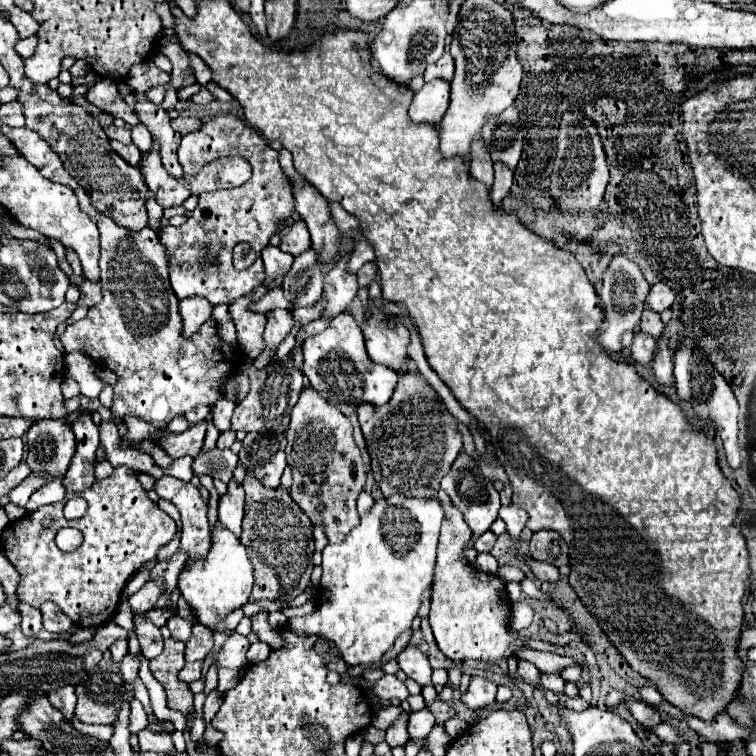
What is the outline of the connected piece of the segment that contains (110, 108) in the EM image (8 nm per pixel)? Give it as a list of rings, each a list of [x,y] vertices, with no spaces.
[[[98,80],[86,94],[88,102],[92,102],[96,108],[100,108],[102,112],[114,116],[114,118],[124,118],[126,124],[130,126],[136,126],[138,124],[138,118],[136,118],[136,112],[134,108],[130,108],[122,96],[118,94],[118,88],[116,88],[116,82],[112,80]]]

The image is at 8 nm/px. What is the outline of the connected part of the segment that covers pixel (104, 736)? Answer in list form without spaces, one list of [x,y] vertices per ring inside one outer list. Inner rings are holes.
[[[73,716],[72,726],[82,734],[87,734],[99,740],[109,741],[113,735],[114,729],[111,725],[91,725],[80,722]]]

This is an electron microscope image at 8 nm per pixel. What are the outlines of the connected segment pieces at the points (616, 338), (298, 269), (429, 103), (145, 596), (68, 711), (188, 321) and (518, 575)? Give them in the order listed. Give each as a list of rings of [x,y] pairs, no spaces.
[[[622,252],[614,254],[614,258],[610,260],[606,272],[604,272],[604,284],[600,290],[600,298],[604,304],[604,312],[606,312],[606,322],[608,328],[604,328],[604,332],[598,336],[600,346],[604,346],[610,352],[620,352],[620,336],[626,330],[634,330],[638,328],[638,320],[642,316],[642,306],[644,306],[644,298],[648,294],[650,286],[644,280],[644,274],[640,272],[638,264],[634,264],[632,260],[628,260]]]
[[[312,250],[296,256],[290,272],[284,276],[282,288],[286,292],[286,298],[298,306],[310,306],[318,302],[318,298],[324,292],[324,276],[322,276],[322,264],[318,264],[316,254]]]
[[[432,80],[426,82],[412,100],[410,118],[414,122],[430,122],[438,124],[446,114],[450,104],[450,82],[446,80]]]
[[[148,580],[132,598],[130,598],[130,606],[132,606],[132,612],[134,614],[142,614],[142,612],[148,612],[156,606],[158,598],[162,596],[164,592],[164,580]]]
[[[64,686],[58,690],[52,690],[46,694],[50,702],[56,702],[56,708],[66,716],[66,720],[72,718],[74,714],[74,706],[76,706],[76,694],[74,694],[74,686]]]
[[[190,296],[180,300],[180,316],[184,322],[184,336],[192,336],[206,320],[210,320],[212,306],[202,296]]]
[[[500,566],[496,574],[504,580],[504,584],[508,584],[508,582],[522,582],[524,580],[522,570],[516,568],[516,566]]]

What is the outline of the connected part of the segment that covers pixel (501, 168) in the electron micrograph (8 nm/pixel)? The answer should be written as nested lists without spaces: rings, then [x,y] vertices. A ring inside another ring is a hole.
[[[494,164],[494,184],[490,188],[490,196],[492,196],[492,202],[496,206],[500,206],[502,198],[510,192],[512,178],[514,178],[512,168],[508,168],[506,164]]]

